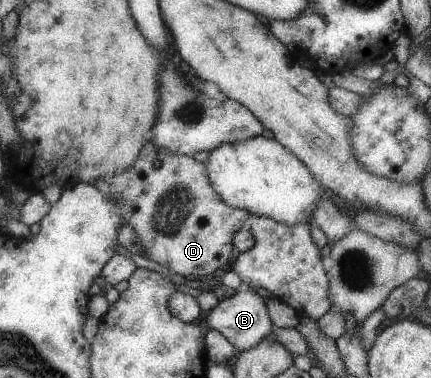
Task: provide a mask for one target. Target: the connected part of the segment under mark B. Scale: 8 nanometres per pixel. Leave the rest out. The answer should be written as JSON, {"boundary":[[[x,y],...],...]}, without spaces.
{"boundary":[[[248,287],[239,289],[235,296],[218,302],[218,305],[208,314],[210,329],[218,330],[224,335],[238,353],[253,348],[260,340],[271,335],[273,323],[268,315],[265,300]]]}

